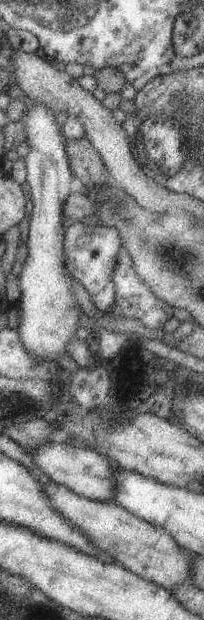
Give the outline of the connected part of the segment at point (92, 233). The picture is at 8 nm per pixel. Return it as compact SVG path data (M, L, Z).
M74 222L66 228L66 270L76 280L86 294L90 296L92 306L100 314L110 314L114 304L116 304L116 290L112 284L112 274L114 266L118 262L118 254L122 248L120 236L114 228L104 228L104 226L84 226L80 222Z

